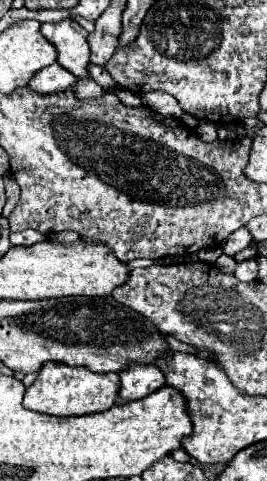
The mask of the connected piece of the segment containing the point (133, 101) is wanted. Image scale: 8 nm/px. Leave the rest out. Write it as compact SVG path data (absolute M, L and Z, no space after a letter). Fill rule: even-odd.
M111 90L111 92L115 92L115 94L119 96L119 100L121 100L125 106L129 106L129 108L139 108L139 106L141 106L139 96L133 94L133 92L129 92L129 90Z

